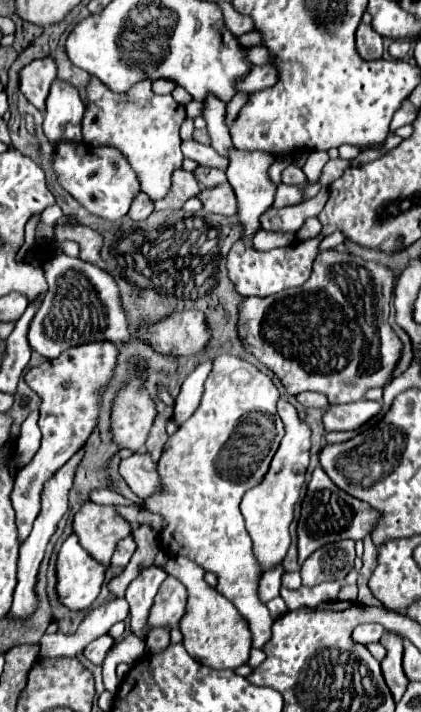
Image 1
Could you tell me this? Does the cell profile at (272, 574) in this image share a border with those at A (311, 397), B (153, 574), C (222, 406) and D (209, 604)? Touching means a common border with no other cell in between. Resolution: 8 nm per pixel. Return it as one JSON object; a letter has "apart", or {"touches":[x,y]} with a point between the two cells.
{"A":"apart","B":"apart","C":{"touches":[258,590]},"D":"apart"}

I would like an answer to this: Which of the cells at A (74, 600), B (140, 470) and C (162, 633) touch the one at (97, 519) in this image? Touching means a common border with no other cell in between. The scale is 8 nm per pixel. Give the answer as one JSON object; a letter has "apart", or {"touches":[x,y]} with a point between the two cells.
{"A":{"touches":[88,551]},"B":"apart","C":"apart"}

